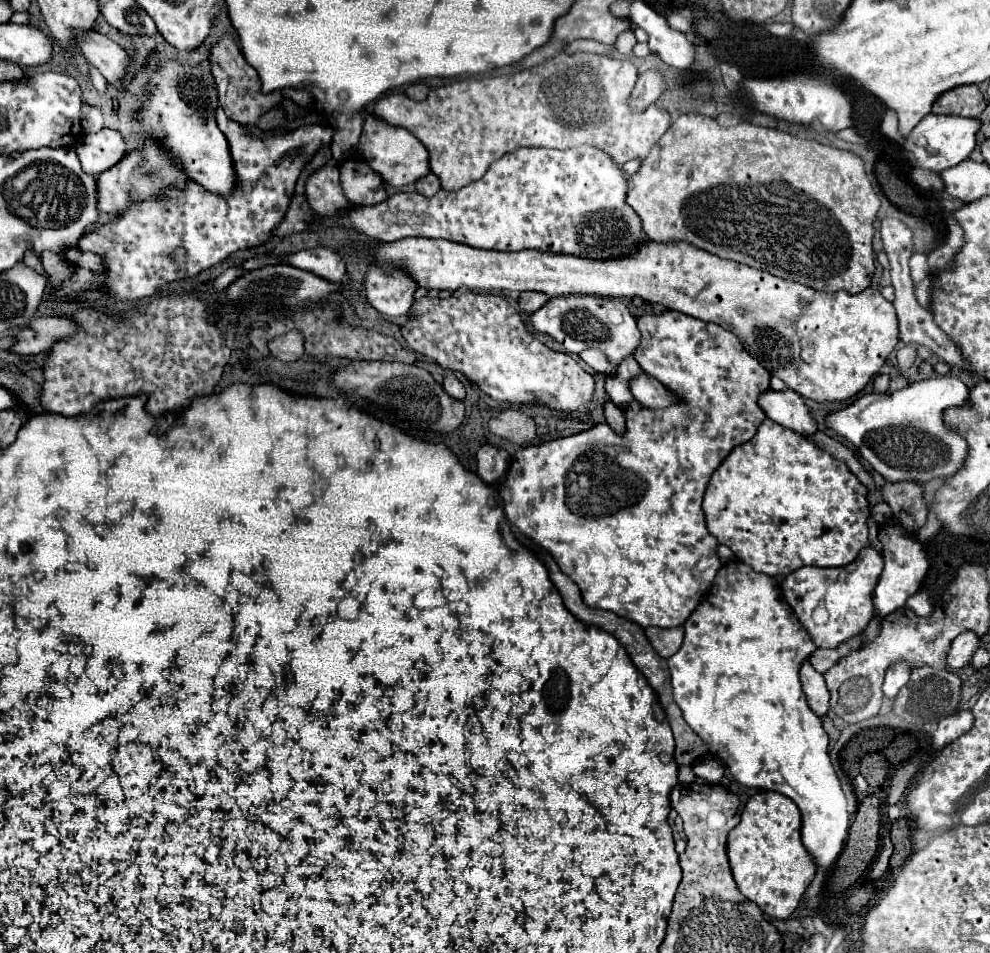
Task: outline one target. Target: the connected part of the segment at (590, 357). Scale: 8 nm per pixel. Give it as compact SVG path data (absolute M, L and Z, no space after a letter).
M584 349L584 351L580 351L578 355L580 355L580 359L582 359L588 367L592 367L596 373L606 375L606 377L614 377L614 375L616 375L616 367L610 365L610 361L606 361L606 355L604 355L602 351L598 351L598 349Z

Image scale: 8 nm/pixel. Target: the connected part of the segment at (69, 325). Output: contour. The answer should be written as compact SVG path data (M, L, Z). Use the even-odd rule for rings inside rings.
M40 317L32 319L30 325L16 333L16 341L10 347L18 355L38 355L46 353L58 339L72 335L76 329L74 321L66 317Z

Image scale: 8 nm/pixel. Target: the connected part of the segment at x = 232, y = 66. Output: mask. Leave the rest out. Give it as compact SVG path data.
M226 35L224 39L220 39L220 43L214 45L208 61L210 61L212 75L216 79L220 107L224 109L224 113L230 119L234 119L242 125L252 125L254 121L258 121L266 111L270 111L276 105L274 99L270 99L268 95L264 95L260 91L260 77L258 77L256 69L244 59L242 51L238 49L238 43L230 35Z

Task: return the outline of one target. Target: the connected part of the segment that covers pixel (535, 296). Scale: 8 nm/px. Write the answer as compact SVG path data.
M522 293L518 305L520 305L522 311L534 313L534 311L538 311L548 299L550 299L550 297L548 297L548 295L542 295L542 293Z

